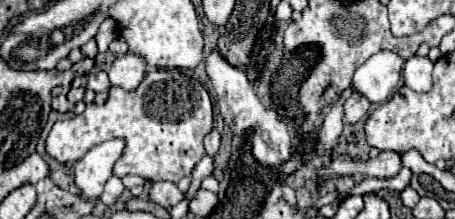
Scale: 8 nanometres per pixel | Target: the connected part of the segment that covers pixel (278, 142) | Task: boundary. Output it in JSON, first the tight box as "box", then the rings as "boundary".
{"box":[204,50,292,168],"boundary":[[[212,50],[206,56],[204,64],[206,64],[206,74],[208,74],[208,78],[214,84],[214,90],[218,94],[220,114],[224,116],[224,122],[228,124],[234,134],[233,141],[239,141],[250,124],[250,128],[254,130],[254,136],[252,136],[254,160],[264,164],[264,166],[270,166],[270,168],[278,168],[280,164],[284,164],[292,156],[292,148],[290,148],[290,134],[288,134],[286,126],[282,124],[282,120],[278,118],[278,114],[274,110],[268,110],[262,106],[262,102],[254,94],[252,84],[246,78],[246,74],[240,68],[226,62],[226,58],[218,50]]]}

